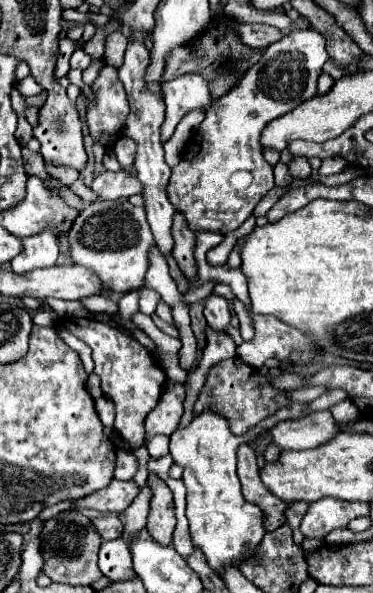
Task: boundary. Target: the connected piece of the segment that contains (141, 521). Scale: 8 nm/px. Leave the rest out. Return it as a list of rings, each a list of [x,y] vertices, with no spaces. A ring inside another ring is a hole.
[[[146,484],[144,490],[140,490],[134,504],[120,514],[120,520],[124,522],[124,540],[126,542],[134,542],[136,540],[136,538],[132,538],[134,530],[140,530],[146,526],[150,500],[152,500],[152,488],[148,488],[148,484]]]

